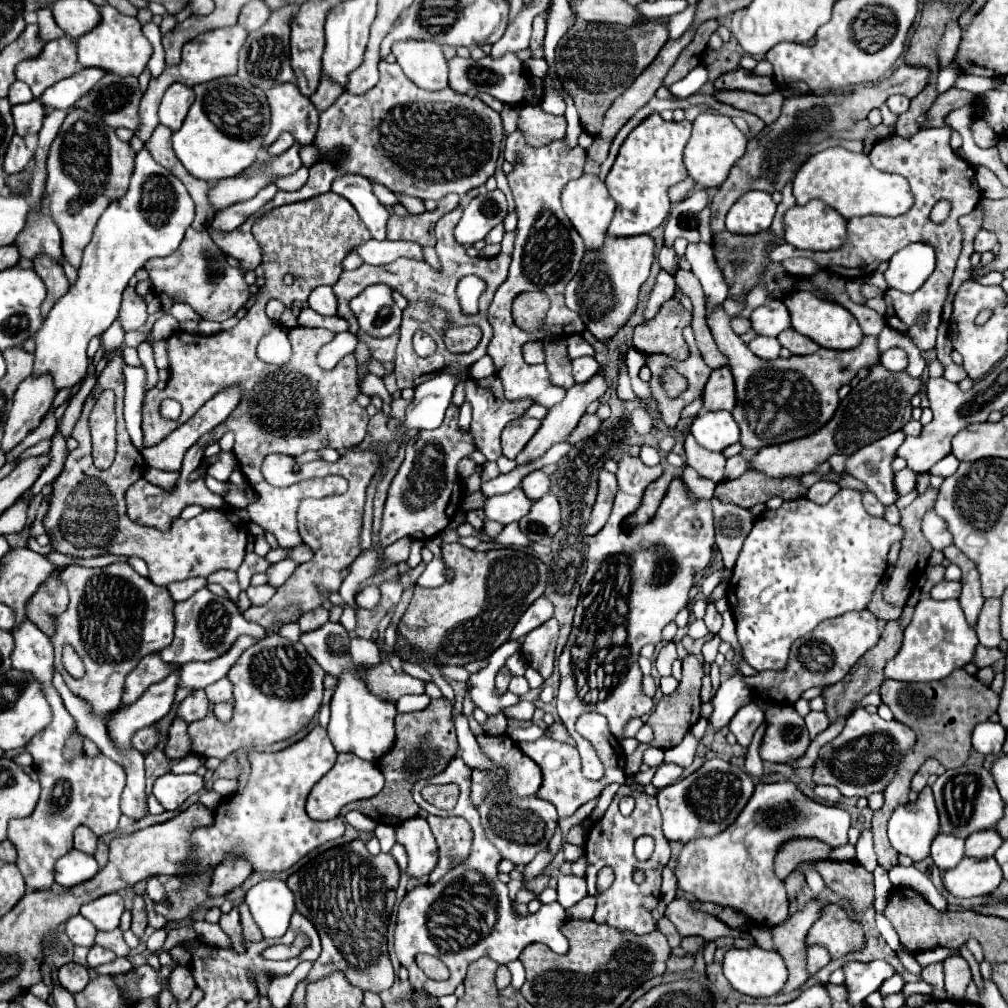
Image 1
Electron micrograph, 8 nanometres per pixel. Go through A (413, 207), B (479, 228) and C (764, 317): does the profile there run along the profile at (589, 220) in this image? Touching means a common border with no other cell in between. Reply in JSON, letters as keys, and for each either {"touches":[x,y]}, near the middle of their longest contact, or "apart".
{"A":"apart","B":"apart","C":"apart"}

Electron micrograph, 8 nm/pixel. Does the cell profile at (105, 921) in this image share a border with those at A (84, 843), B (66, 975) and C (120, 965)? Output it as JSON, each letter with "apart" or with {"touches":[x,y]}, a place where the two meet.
{"A":"apart","B":"apart","C":"apart"}

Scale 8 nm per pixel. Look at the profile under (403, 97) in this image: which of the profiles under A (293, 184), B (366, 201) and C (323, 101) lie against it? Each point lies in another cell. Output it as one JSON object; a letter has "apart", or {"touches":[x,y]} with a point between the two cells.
{"A":{"touches":[299,188]},"B":{"touches":[349,173]},"C":{"touches":[332,103]}}

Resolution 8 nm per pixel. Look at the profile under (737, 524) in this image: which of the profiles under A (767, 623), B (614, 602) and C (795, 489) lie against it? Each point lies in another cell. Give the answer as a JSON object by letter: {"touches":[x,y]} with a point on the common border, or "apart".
{"A":{"touches":[739,553]},"B":{"touches":[713,524]},"C":{"touches":[731,503]}}

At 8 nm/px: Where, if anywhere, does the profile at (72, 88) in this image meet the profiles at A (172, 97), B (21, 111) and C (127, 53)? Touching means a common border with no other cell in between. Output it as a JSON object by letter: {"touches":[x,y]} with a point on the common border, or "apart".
{"A":"apart","B":{"touches":[43,103]},"C":{"touches":[94,68]}}

